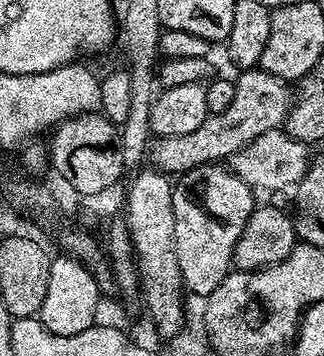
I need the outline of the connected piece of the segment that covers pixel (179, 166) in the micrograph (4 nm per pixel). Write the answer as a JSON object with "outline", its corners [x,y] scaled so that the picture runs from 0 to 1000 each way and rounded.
{"outline":[[[756,194],[735,211],[744,213],[719,222],[725,272],[713,278],[713,295],[688,306],[688,317],[642,323],[627,351],[614,351],[614,362],[593,374],[565,374],[552,385],[500,379],[469,404],[454,447],[481,478],[556,497],[642,458],[679,461],[787,396],[787,385],[812,385],[812,374],[852,368],[877,348],[904,303],[907,247],[883,225],[802,194]]]}

